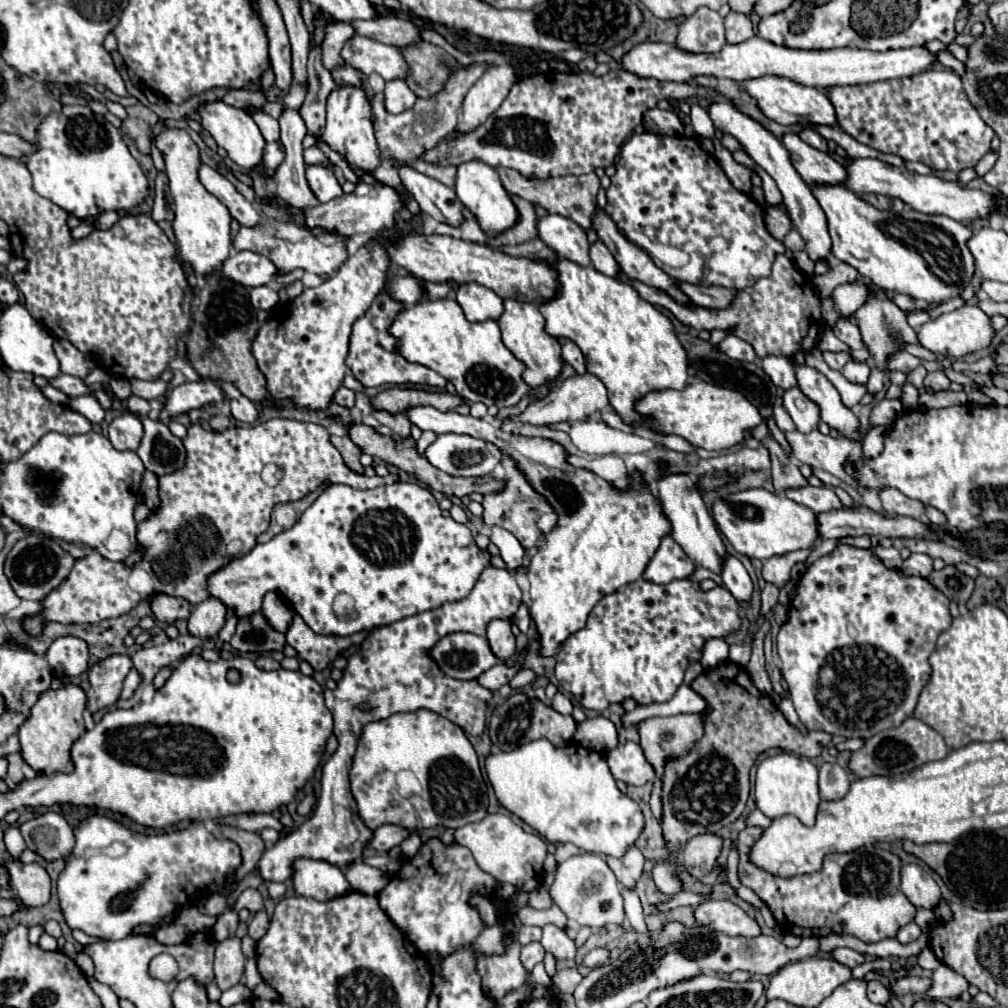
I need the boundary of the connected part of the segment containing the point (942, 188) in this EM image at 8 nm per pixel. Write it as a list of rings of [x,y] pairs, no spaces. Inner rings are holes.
[[[848,159],[846,165],[846,179],[842,185],[854,193],[876,193],[876,195],[886,195],[886,197],[896,197],[902,199],[906,205],[920,213],[944,213],[956,221],[964,219],[980,219],[988,217],[994,213],[994,201],[988,193],[984,191],[974,191],[974,189],[960,189],[958,183],[952,181],[942,181],[934,175],[918,175],[908,171],[906,167],[894,167],[878,159]]]

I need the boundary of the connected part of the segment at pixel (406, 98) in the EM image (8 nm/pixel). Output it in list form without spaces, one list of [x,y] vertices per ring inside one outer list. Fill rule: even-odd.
[[[398,79],[398,81],[388,81],[384,89],[384,105],[388,113],[402,113],[410,109],[416,101],[416,95],[408,89],[408,85]]]

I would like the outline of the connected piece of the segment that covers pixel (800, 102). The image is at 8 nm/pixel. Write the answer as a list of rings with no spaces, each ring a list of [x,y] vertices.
[[[758,77],[750,81],[738,83],[744,93],[748,93],[760,107],[760,111],[780,123],[780,125],[796,125],[796,123],[822,123],[822,125],[836,125],[836,113],[830,103],[830,99],[818,91],[816,87],[798,85],[796,81],[790,81],[786,77]]]

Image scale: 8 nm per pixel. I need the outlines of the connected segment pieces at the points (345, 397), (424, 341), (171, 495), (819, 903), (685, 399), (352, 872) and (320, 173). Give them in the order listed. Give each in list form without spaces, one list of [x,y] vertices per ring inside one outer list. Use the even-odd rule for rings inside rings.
[[[340,387],[338,391],[336,391],[336,395],[334,395],[334,401],[338,403],[338,405],[344,405],[344,407],[354,407],[354,401],[356,401],[356,393],[352,391],[352,389],[348,389],[348,387]]]
[[[436,299],[404,307],[388,331],[396,339],[396,353],[410,363],[434,369],[456,387],[458,395],[470,401],[502,409],[516,405],[528,393],[528,385],[520,377],[524,365],[502,343],[498,323],[470,323],[456,301]]]
[[[270,419],[254,427],[230,427],[224,433],[206,431],[200,425],[190,425],[184,447],[186,465],[172,475],[160,477],[162,505],[144,523],[138,525],[138,547],[146,547],[146,557],[140,561],[140,567],[156,581],[156,593],[184,597],[192,605],[198,605],[210,597],[206,591],[206,577],[210,573],[218,571],[232,557],[246,555],[256,545],[256,537],[270,525],[270,513],[276,503],[298,501],[324,481],[350,485],[354,489],[374,489],[378,485],[398,481],[396,475],[366,477],[354,473],[346,467],[340,451],[330,443],[330,433],[326,427],[292,419]],[[266,465],[276,465],[280,469],[280,479],[276,485],[266,485],[262,481],[262,471]],[[200,525],[208,525],[210,535],[198,535],[196,527]]]
[[[744,827],[732,843],[740,855],[738,877],[768,905],[784,933],[798,937],[846,933],[864,943],[876,943],[886,937],[896,937],[898,927],[914,919],[916,907],[900,891],[900,859],[894,853],[874,845],[850,853],[834,853],[824,857],[820,871],[786,879],[766,873],[766,869],[758,869],[758,865],[750,861],[750,849],[762,833],[762,827]]]
[[[704,381],[690,383],[682,391],[650,391],[634,403],[634,409],[644,419],[648,419],[650,429],[662,435],[684,437],[694,447],[702,447],[708,451],[720,451],[740,443],[746,431],[760,423],[758,409],[740,393]]]
[[[360,859],[354,861],[348,871],[346,871],[346,879],[350,881],[352,889],[358,891],[358,893],[366,893],[366,895],[378,895],[388,883],[390,883],[390,877],[386,873],[382,873],[380,869],[376,867],[370,867],[370,865],[364,865]]]
[[[308,165],[306,167],[306,179],[308,179],[308,185],[312,189],[312,193],[318,197],[320,203],[326,203],[334,197],[340,197],[344,195],[340,183],[336,181],[334,173],[328,171],[326,167],[320,167],[320,165]]]

